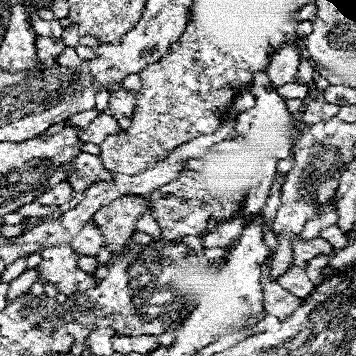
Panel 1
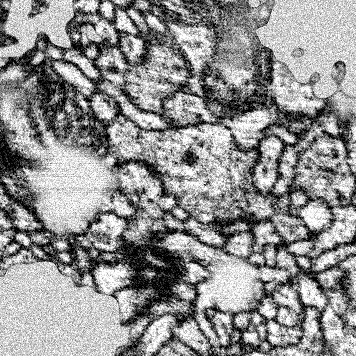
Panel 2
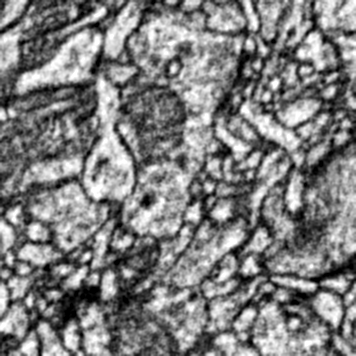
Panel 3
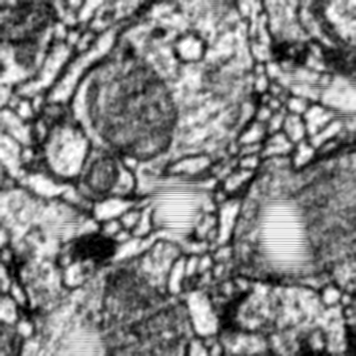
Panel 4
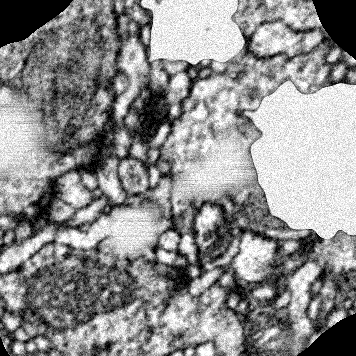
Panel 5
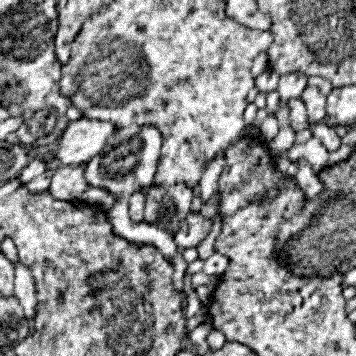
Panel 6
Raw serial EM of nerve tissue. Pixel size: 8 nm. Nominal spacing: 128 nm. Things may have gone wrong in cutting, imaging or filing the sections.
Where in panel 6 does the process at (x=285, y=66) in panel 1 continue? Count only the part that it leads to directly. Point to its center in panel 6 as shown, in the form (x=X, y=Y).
(x=299, y=117)

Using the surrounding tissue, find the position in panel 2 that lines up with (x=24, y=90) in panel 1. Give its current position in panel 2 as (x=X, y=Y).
(x=0, y=183)

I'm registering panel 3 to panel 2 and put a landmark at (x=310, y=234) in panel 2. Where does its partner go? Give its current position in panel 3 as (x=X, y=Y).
(x=236, y=44)

